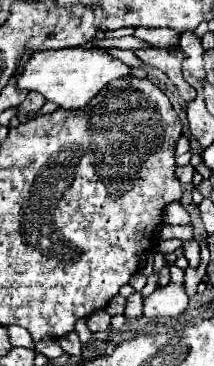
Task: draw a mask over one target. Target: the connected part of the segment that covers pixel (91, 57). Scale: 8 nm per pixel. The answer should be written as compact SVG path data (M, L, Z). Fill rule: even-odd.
M74 47L58 51L32 53L20 75L16 77L16 89L20 91L38 91L46 101L56 103L62 109L82 109L86 103L110 81L130 75L130 67L112 55L100 55L96 49Z

